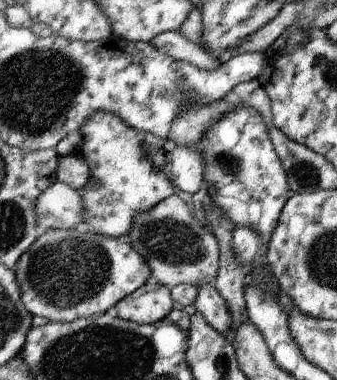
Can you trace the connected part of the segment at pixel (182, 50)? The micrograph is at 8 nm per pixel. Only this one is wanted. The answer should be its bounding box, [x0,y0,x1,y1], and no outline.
[151,32,222,72]

